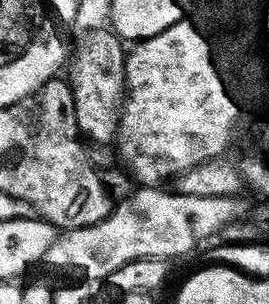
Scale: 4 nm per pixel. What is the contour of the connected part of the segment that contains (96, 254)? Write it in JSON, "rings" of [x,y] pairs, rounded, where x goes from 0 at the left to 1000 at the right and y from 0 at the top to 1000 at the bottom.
{"rings":[[[509,615],[468,661],[439,658],[424,671],[420,697],[394,707],[368,734],[338,747],[245,753],[216,763],[212,780],[175,813],[160,842],[164,865],[197,885],[230,885],[242,898],[275,898],[316,924],[387,928],[413,905],[413,891],[442,891],[457,865],[487,865],[550,845],[610,845],[647,852],[703,832],[743,793],[788,783],[810,760],[862,727],[892,727],[929,697],[929,664],[907,661],[907,645],[758,648],[755,641],[680,641],[632,628],[613,615]]]}

